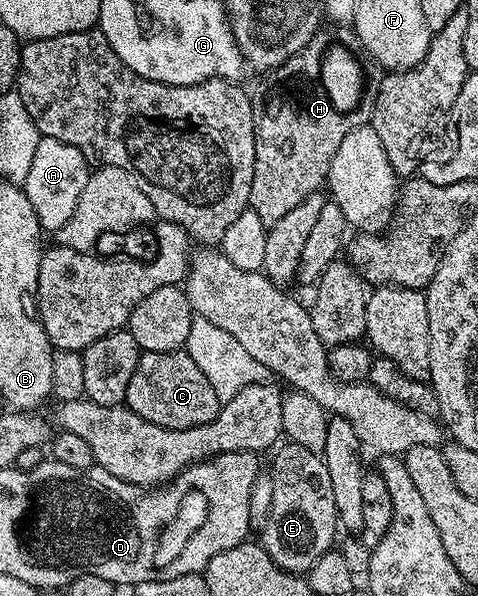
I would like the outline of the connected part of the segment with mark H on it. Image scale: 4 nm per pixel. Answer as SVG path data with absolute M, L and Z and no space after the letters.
M329 24L318 30L316 36L304 48L299 52L295 52L295 56L288 58L282 66L278 66L266 78L269 79L266 80L265 91L261 94L261 106L259 102L255 110L255 121L257 124L255 128L255 176L251 176L249 204L252 210L261 217L265 227L268 228L275 224L275 220L281 219L282 216L287 216L287 212L291 212L291 208L295 208L298 204L303 204L303 200L307 200L309 194L320 191L326 185L329 176L329 165L335 156L335 152L339 150L339 144L343 144L343 136L347 136L347 132L351 132L356 126L366 125L372 119L381 78L379 77L377 63L365 51L359 36L353 31L352 25L349 24Z

